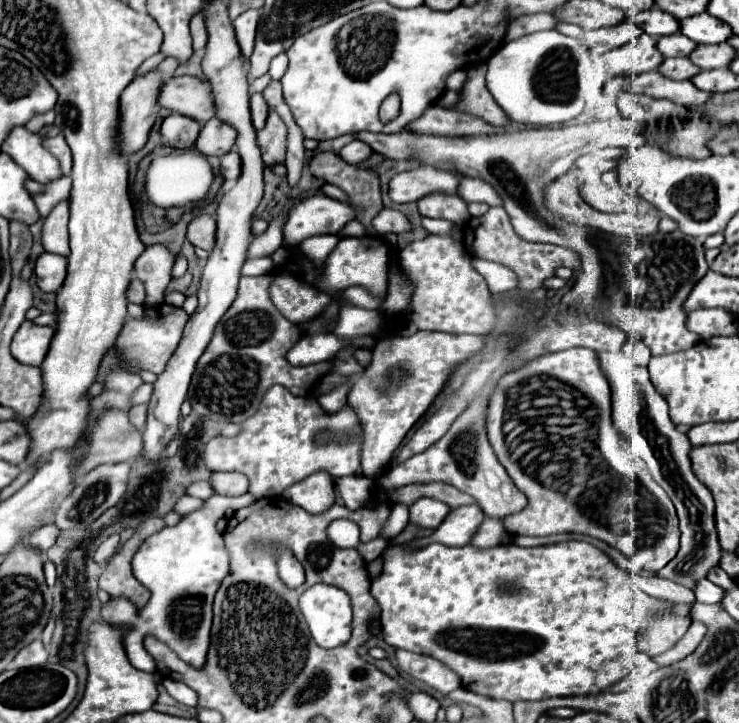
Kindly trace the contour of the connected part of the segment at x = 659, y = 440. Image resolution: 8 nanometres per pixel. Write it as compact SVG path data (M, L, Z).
M634 364L610 368L608 384L612 390L614 426L640 452L642 460L648 464L652 478L666 490L680 518L680 550L676 558L670 560L670 564L666 564L656 576L668 578L694 590L696 582L706 578L706 570L720 564L720 544L714 528L714 498L710 490L696 478L690 466L692 444L684 432L676 430L676 424L668 416L668 404L652 386L646 368Z

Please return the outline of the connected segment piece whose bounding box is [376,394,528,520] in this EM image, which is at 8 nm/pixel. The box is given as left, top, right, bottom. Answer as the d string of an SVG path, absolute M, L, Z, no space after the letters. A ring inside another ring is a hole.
M488 396L476 398L466 412L452 424L452 428L428 450L422 454L416 454L408 458L402 464L390 466L384 474L376 478L376 486L382 490L396 490L406 484L428 484L428 482L446 482L452 484L454 488L476 496L474 500L478 506L484 510L488 518L498 518L504 520L510 514L520 512L528 500L526 496L512 484L510 476L506 474L504 466L500 466L498 458L494 456L494 450L486 438L486 424L484 424L484 414L486 414L486 402ZM514 488L514 494L512 494Z

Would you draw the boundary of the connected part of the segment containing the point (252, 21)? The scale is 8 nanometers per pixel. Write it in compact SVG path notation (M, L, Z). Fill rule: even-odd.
M248 10L244 14L240 14L234 22L234 32L236 32L236 42L240 46L240 54L244 58L244 62L248 64L248 58L254 50L254 34L256 34L256 26L258 26L258 10Z

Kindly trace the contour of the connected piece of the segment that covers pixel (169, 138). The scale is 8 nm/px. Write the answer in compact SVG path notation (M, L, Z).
M172 114L172 116L164 118L162 128L160 128L166 144L172 146L172 148L190 148L190 146L194 146L200 130L202 130L202 126L196 120L186 118L182 114Z

